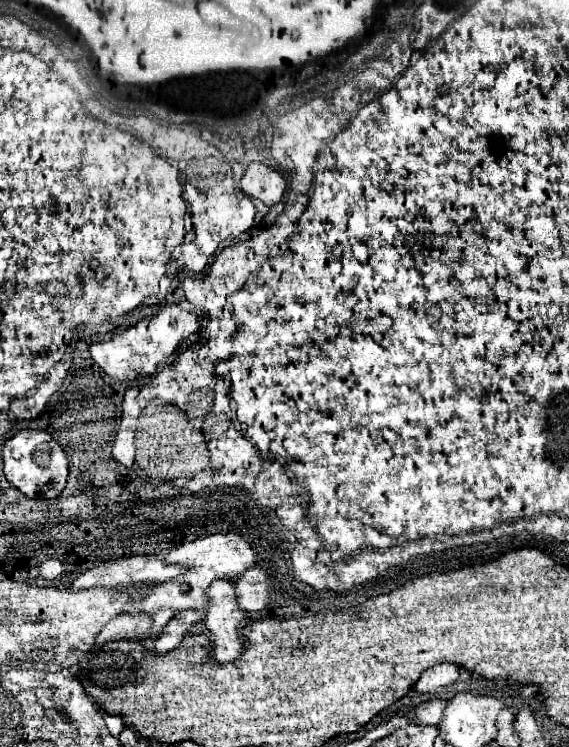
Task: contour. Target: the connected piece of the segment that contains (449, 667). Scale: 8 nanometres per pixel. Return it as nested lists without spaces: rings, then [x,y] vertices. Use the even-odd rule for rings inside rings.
[[[436,664],[422,672],[420,680],[416,682],[418,692],[434,692],[448,684],[454,684],[460,676],[460,670],[454,664]]]

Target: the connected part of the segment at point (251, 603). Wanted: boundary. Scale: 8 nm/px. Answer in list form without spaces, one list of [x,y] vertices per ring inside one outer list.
[[[260,566],[248,568],[240,578],[228,578],[236,588],[236,602],[246,612],[258,612],[266,608],[270,576]]]

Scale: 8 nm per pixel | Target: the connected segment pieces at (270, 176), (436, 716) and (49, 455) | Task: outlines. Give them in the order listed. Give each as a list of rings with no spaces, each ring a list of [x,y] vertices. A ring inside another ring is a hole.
[[[250,164],[240,180],[244,194],[262,200],[266,206],[274,206],[282,200],[286,190],[286,180],[266,164]]]
[[[432,698],[428,702],[422,702],[414,708],[412,716],[416,718],[418,724],[428,724],[428,726],[436,726],[442,718],[442,712],[444,712],[444,706],[446,706],[446,700],[440,700],[440,698]]]
[[[20,430],[10,440],[4,442],[4,476],[6,480],[18,488],[28,498],[56,498],[68,478],[68,460],[58,442],[52,440],[50,434],[38,430]]]

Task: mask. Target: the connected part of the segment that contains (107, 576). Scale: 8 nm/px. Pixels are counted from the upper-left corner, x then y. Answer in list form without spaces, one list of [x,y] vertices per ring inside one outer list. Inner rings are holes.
[[[128,556],[118,558],[116,562],[106,562],[94,568],[88,568],[76,576],[68,590],[78,592],[82,588],[114,588],[114,586],[130,586],[136,582],[164,582],[164,578],[172,578],[178,574],[176,566],[168,566],[152,556]]]

